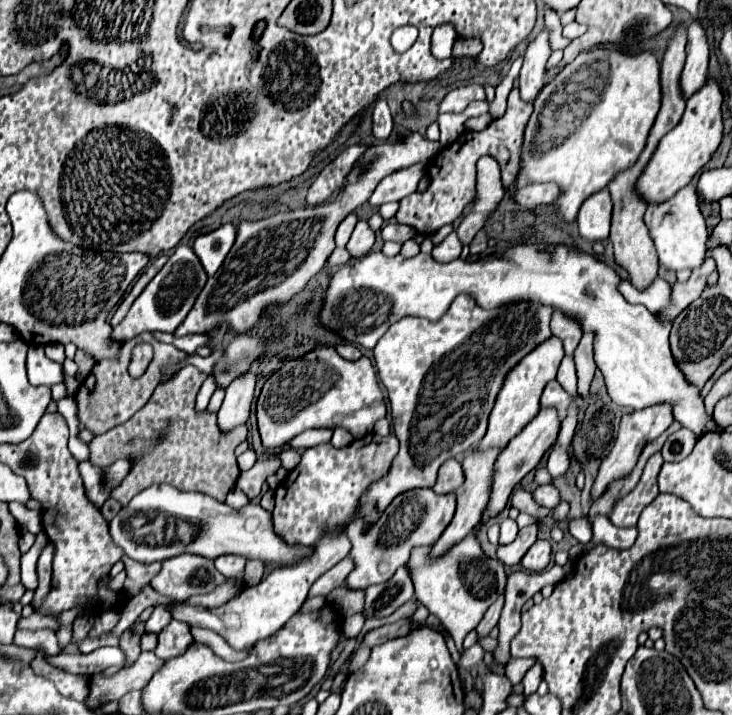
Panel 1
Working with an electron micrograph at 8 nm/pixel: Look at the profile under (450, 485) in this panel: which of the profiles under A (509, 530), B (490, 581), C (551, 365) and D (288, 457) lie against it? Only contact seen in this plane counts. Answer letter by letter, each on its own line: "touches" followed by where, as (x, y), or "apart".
A: apart
B: apart
C: apart
D: apart

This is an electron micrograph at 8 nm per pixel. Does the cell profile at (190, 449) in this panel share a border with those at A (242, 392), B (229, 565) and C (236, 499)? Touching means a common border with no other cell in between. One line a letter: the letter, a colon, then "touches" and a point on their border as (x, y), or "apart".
A: touches (227, 431)
B: apart
C: touches (229, 492)

